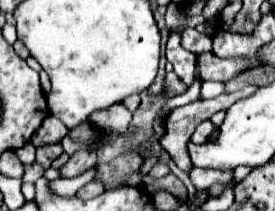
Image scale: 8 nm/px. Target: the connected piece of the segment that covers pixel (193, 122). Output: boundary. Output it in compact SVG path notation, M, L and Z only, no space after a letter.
M250 84L244 90L236 90L236 92L230 92L230 94L220 94L216 98L212 98L212 100L196 100L192 104L174 108L162 120L164 134L160 136L158 142L174 158L178 168L188 172L192 168L192 162L190 162L186 146L188 146L188 140L194 134L196 126L200 122L204 122L204 120L210 120L210 116L214 116L216 112L228 110L234 102L254 94L256 90L258 90L258 86Z

